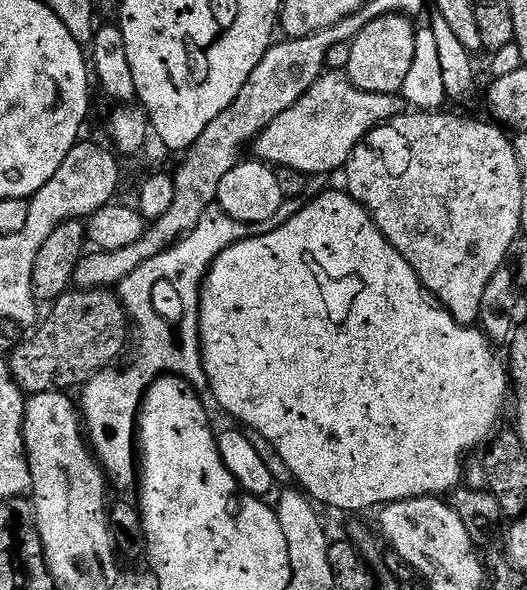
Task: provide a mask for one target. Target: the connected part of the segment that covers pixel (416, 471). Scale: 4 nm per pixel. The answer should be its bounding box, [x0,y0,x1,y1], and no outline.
[199,191,510,513]

